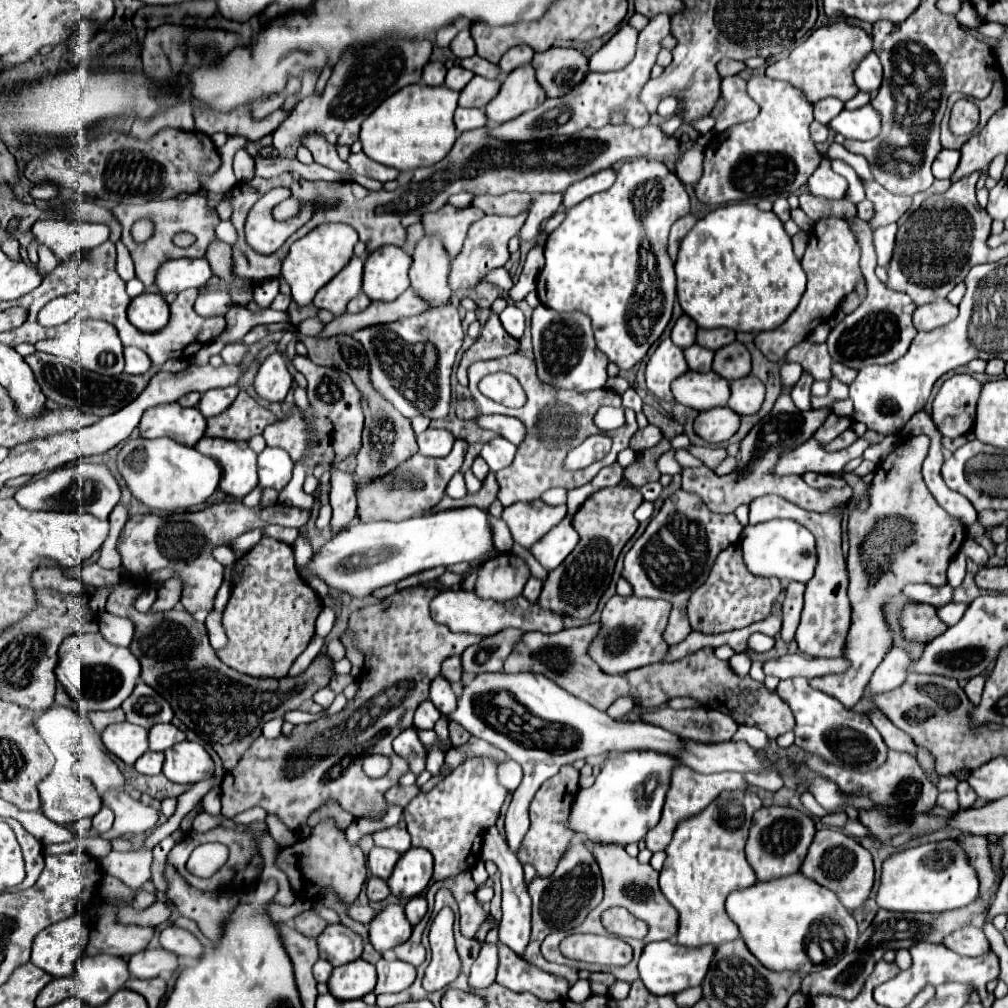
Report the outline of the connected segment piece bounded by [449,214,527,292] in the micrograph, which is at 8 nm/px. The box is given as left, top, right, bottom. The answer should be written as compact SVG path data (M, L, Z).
M519 214L519 216L485 216L481 220L477 220L465 238L465 244L461 248L461 252L453 258L451 262L451 274L449 274L449 286L453 292L469 292L473 290L477 284L481 284L483 276L487 276L493 268L501 268L507 264L509 260L509 250L507 250L507 242L519 234L519 228L523 226L523 220L527 218L527 214Z

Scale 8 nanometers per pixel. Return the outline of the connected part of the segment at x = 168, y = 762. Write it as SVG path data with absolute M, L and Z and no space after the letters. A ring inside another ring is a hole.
M183 740L165 752L163 774L171 782L195 784L213 776L213 760L201 744Z

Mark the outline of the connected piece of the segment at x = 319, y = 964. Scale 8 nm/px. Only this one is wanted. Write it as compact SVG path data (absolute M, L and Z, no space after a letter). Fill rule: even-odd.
M317 960L313 966L313 976L317 982L327 982L331 976L331 970L333 970L333 966L327 960Z

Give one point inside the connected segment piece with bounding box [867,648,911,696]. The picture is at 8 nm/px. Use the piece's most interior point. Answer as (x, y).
(891, 672)

